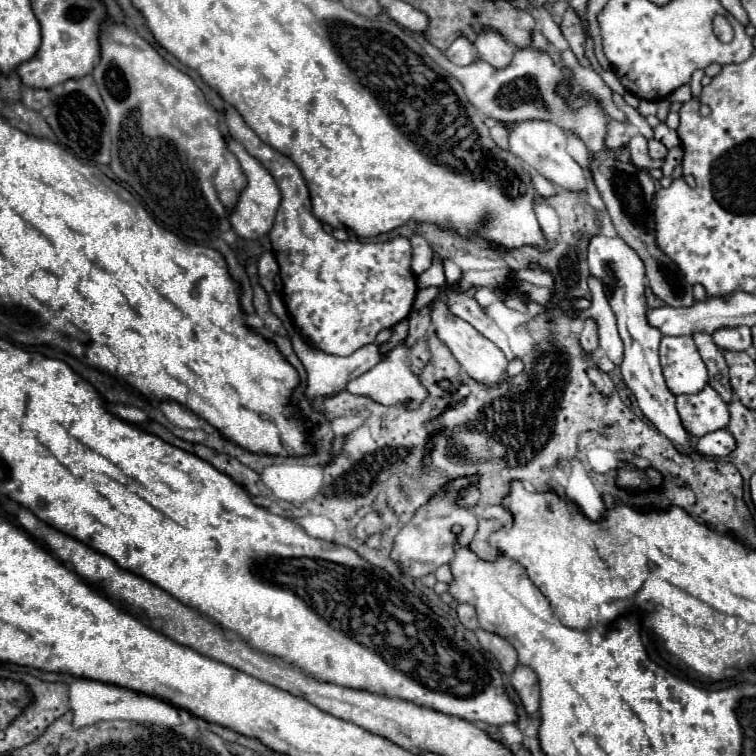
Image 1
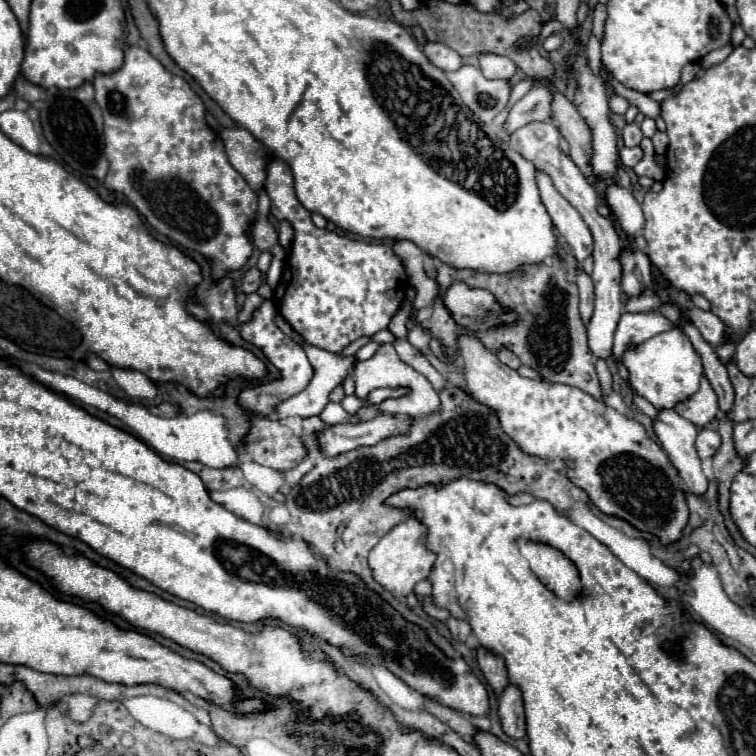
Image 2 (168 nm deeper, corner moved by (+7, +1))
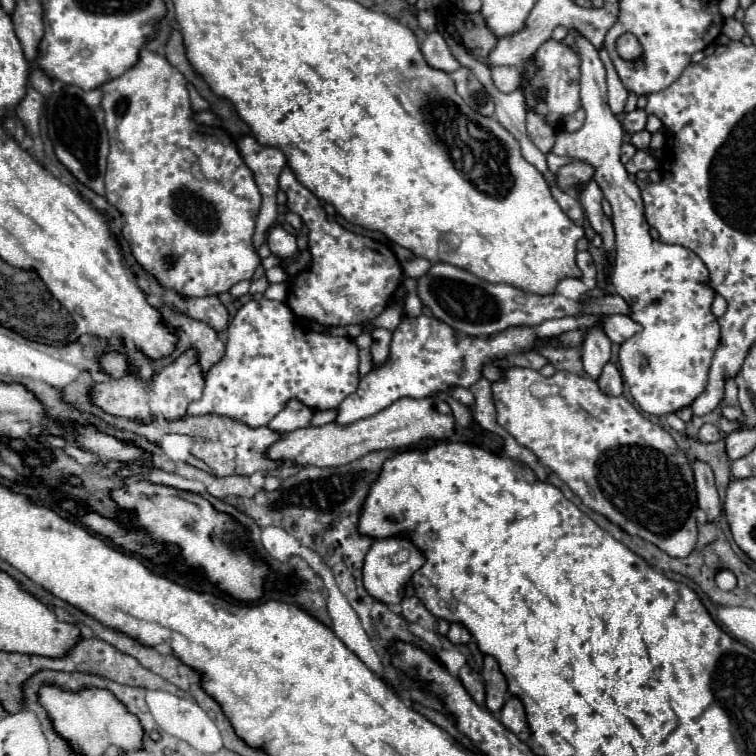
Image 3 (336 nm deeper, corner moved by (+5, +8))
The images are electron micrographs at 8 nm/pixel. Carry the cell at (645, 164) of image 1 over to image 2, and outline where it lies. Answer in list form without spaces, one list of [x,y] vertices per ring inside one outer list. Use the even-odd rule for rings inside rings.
[[[636,122],[626,124],[624,130],[622,130],[622,140],[624,140],[626,146],[638,146],[640,140],[642,140],[642,130],[640,130],[640,126],[638,126]]]

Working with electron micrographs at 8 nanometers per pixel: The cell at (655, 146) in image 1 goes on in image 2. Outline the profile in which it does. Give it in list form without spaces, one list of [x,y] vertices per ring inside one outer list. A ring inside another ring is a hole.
[[[634,146],[634,148],[622,148],[620,150],[620,162],[624,168],[632,168],[636,166],[636,162],[642,158],[642,148]]]

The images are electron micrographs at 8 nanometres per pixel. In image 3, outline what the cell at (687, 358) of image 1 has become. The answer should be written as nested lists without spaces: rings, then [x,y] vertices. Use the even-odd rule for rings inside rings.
[[[574,31],[574,43],[580,57],[580,101],[586,111],[584,125],[574,133],[558,133],[556,145],[552,153],[568,155],[572,159],[584,161],[594,167],[594,181],[602,189],[604,197],[612,205],[612,223],[616,231],[616,259],[612,269],[612,285],[618,295],[622,295],[632,307],[632,319],[642,325],[642,331],[630,337],[620,347],[620,371],[624,381],[630,385],[630,393],[642,411],[652,415],[668,415],[678,411],[680,407],[690,405],[704,389],[708,381],[708,367],[712,355],[718,347],[718,321],[710,311],[710,303],[714,299],[714,291],[708,287],[708,271],[704,263],[686,247],[680,245],[664,245],[654,241],[648,231],[648,223],[644,217],[644,203],[640,197],[638,185],[630,179],[626,167],[620,161],[620,145],[624,141],[624,129],[616,115],[610,111],[606,103],[606,69],[598,57],[596,47]]]

